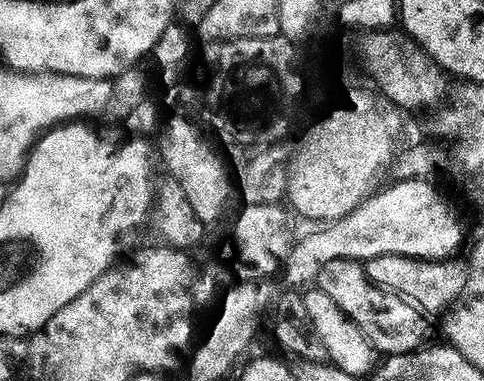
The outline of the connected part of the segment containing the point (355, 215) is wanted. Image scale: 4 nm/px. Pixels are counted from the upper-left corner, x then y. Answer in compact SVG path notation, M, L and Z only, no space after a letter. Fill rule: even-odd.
M428 179L419 181L396 181L389 189L377 192L364 201L349 217L329 224L321 233L312 233L305 241L297 240L292 247L286 264L289 286L300 287L307 281L315 282L319 278L322 267L326 263L335 261L359 261L366 263L370 259L398 255L399 257L417 257L423 261L446 261L457 256L456 253L464 245L464 225L460 222L458 214L452 210L452 205L432 186Z

